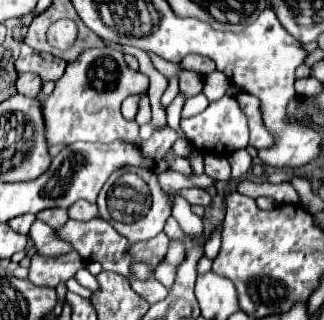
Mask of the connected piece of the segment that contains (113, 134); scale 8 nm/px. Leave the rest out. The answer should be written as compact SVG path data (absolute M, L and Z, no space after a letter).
M101 47L83 51L73 63L67 65L65 75L57 81L55 91L43 101L43 117L47 125L49 145L69 145L69 141L127 141L139 145L139 125L125 121L119 107L125 97L149 87L149 77L131 69L121 51Z

